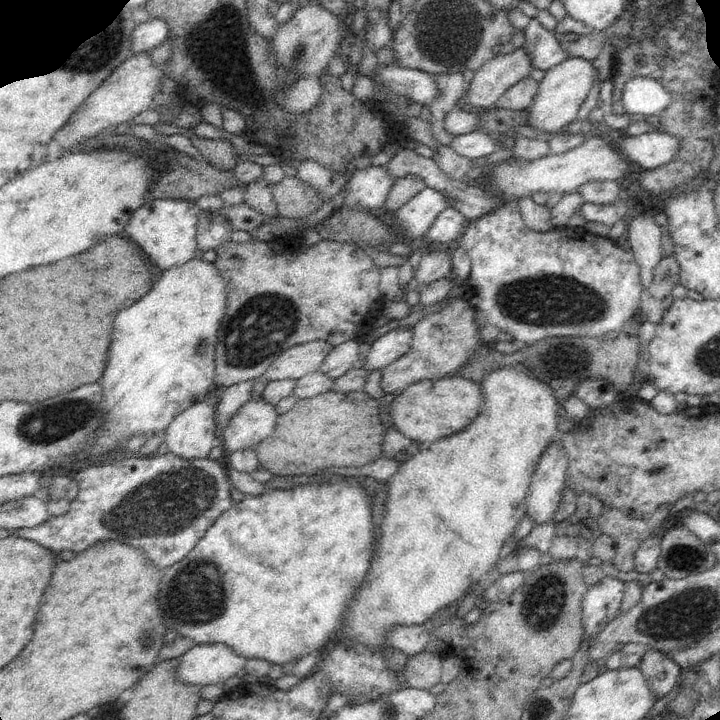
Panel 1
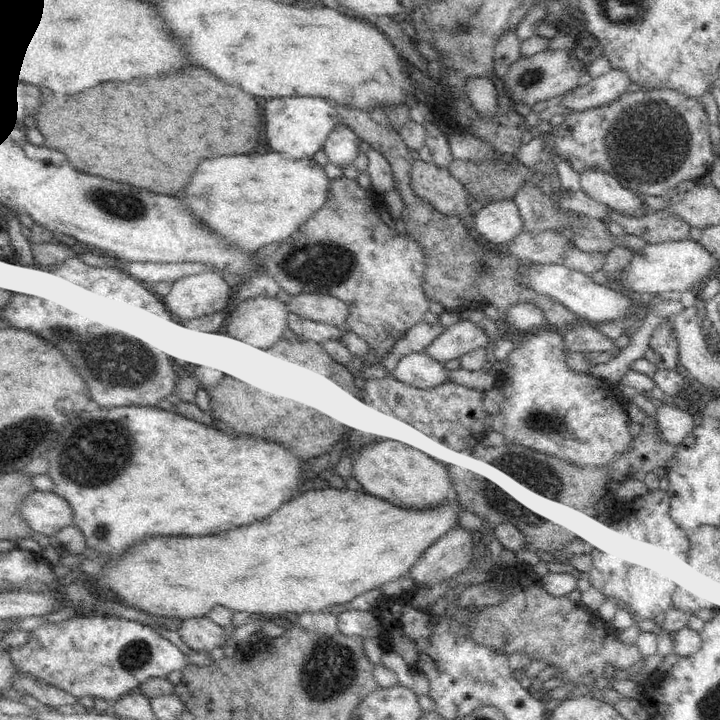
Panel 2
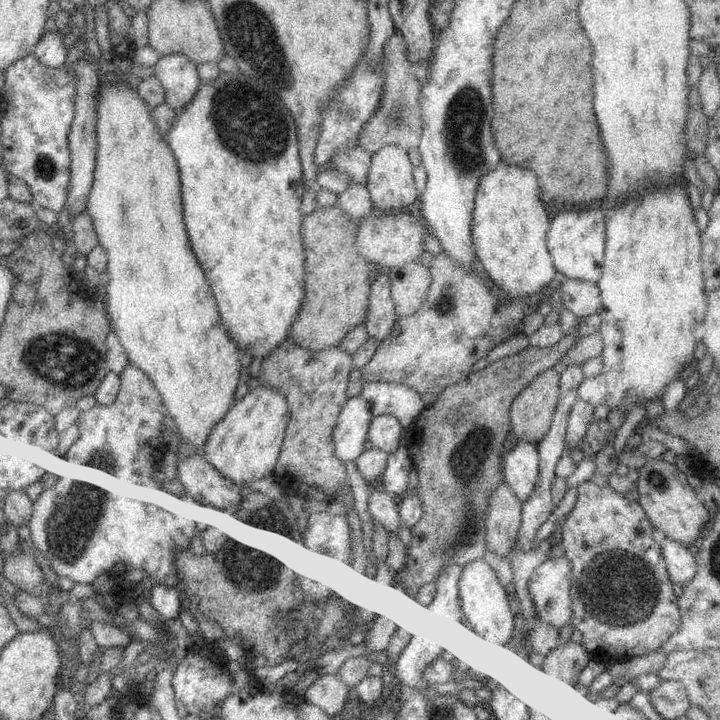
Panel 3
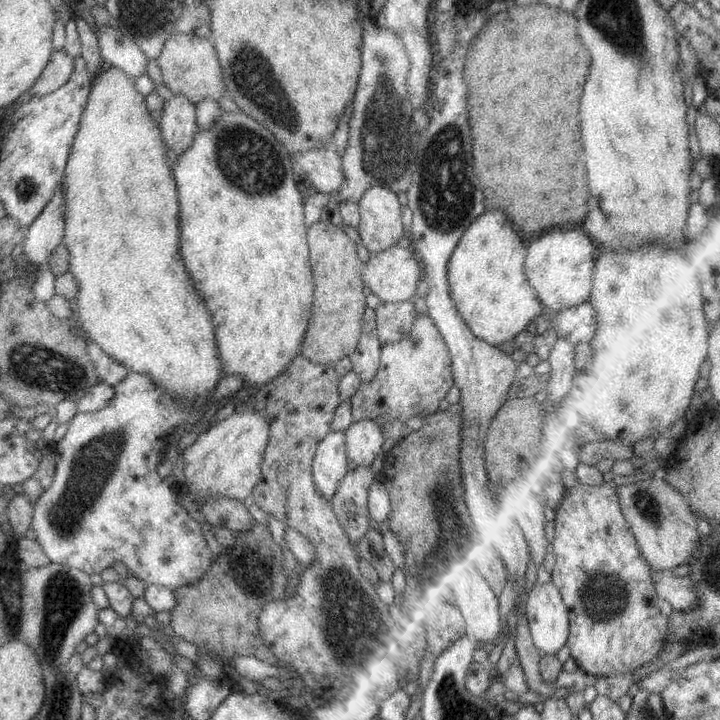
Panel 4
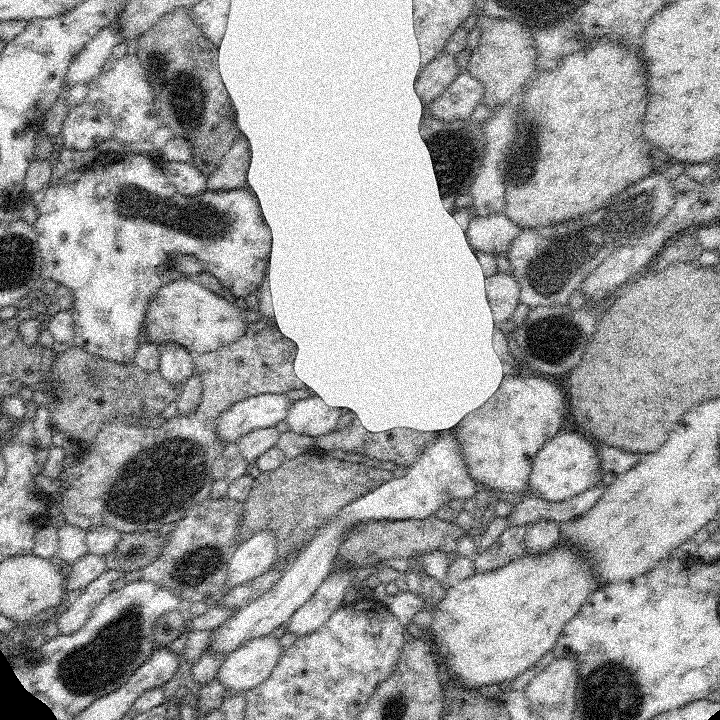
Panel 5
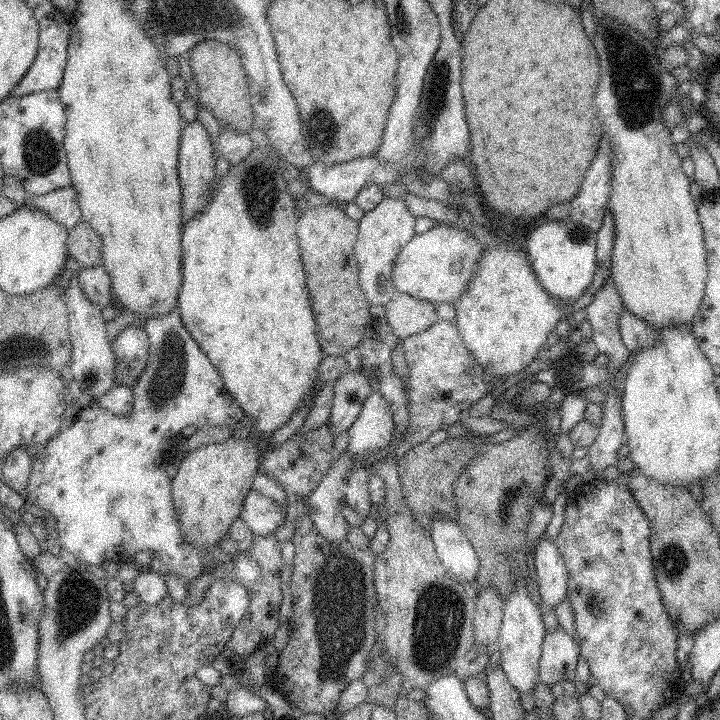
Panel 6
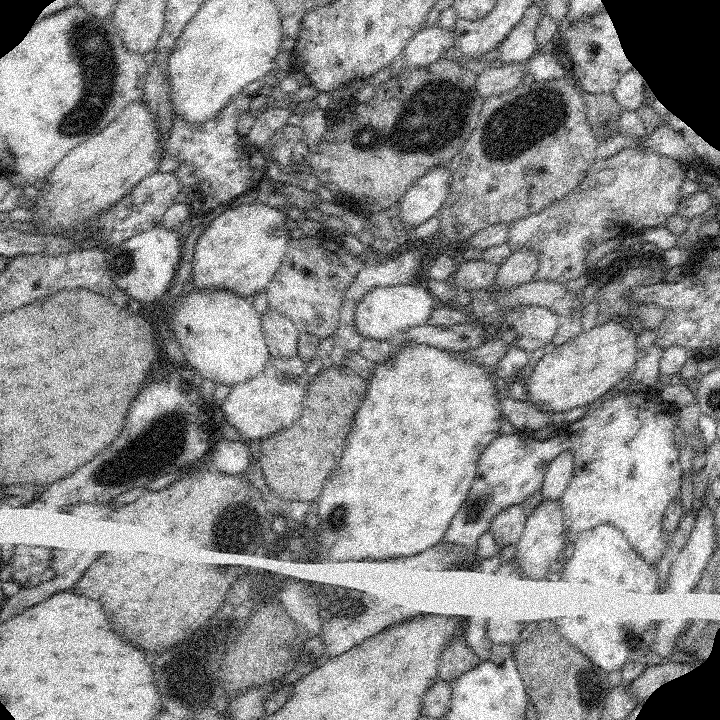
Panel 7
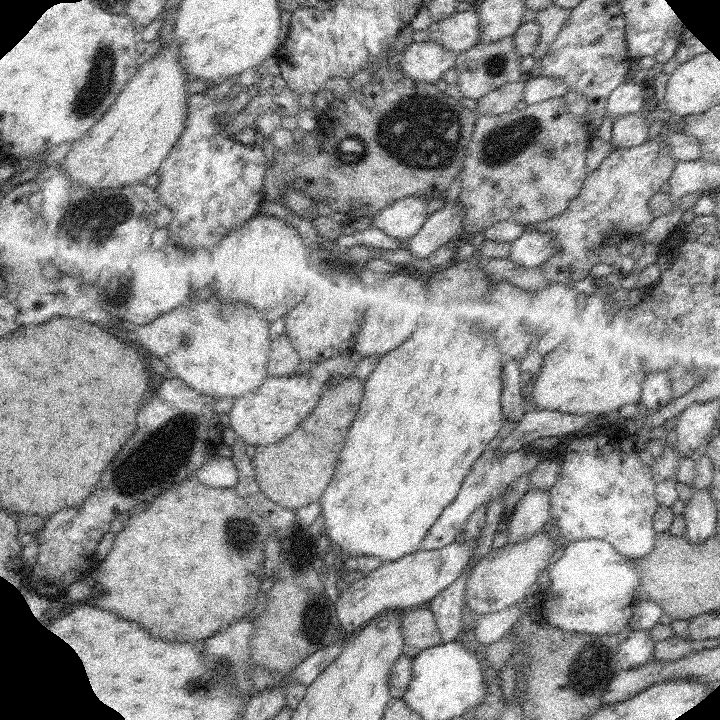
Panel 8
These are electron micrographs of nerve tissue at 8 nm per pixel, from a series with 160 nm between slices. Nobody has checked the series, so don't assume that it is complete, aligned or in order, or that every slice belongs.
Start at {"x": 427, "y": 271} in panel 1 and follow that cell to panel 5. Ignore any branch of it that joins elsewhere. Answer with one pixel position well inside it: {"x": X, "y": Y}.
{"x": 317, "y": 415}

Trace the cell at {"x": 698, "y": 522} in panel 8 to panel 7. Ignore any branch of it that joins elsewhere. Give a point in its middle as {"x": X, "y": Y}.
{"x": 685, "y": 574}

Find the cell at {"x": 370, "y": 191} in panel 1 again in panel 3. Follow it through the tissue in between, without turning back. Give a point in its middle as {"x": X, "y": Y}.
{"x": 521, "y": 470}

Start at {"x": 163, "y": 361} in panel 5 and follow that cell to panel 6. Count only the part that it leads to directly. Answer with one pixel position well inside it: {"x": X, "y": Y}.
{"x": 261, "y": 516}

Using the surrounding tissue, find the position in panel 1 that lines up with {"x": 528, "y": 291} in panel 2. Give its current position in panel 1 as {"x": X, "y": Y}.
{"x": 449, "y": 210}

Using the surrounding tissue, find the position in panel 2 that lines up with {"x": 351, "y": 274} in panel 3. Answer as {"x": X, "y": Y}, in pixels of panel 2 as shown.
{"x": 291, "y": 349}

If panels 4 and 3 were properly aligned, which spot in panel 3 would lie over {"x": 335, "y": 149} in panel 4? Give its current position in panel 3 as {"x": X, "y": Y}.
{"x": 347, "y": 127}

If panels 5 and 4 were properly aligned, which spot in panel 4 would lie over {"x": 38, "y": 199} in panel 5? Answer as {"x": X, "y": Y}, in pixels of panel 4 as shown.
{"x": 39, "y": 537}

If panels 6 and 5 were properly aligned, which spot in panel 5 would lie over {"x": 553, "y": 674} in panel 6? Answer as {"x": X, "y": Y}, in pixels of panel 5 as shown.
{"x": 222, "y": 683}

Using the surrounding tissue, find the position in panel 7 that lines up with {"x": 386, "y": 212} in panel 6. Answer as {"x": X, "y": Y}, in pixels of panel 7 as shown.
{"x": 236, "y": 432}

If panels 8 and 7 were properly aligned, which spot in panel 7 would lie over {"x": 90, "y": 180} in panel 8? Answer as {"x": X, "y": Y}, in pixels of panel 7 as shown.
{"x": 100, "y": 177}

